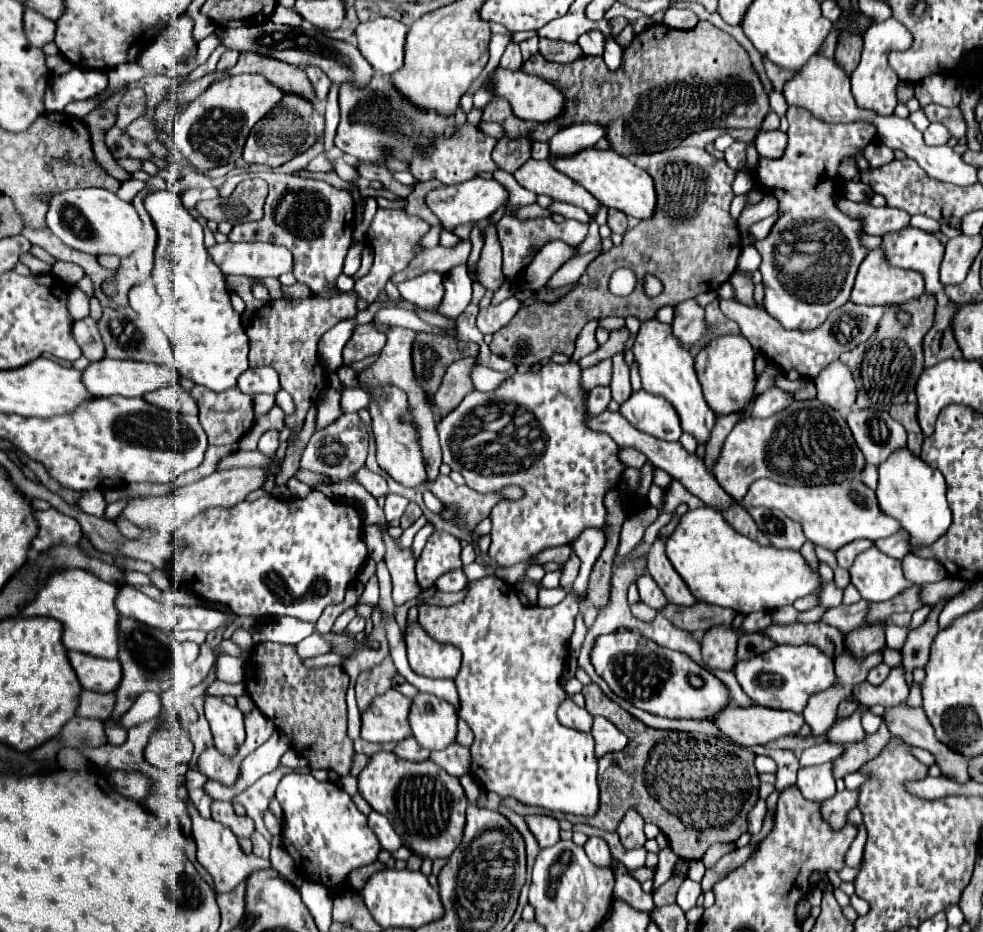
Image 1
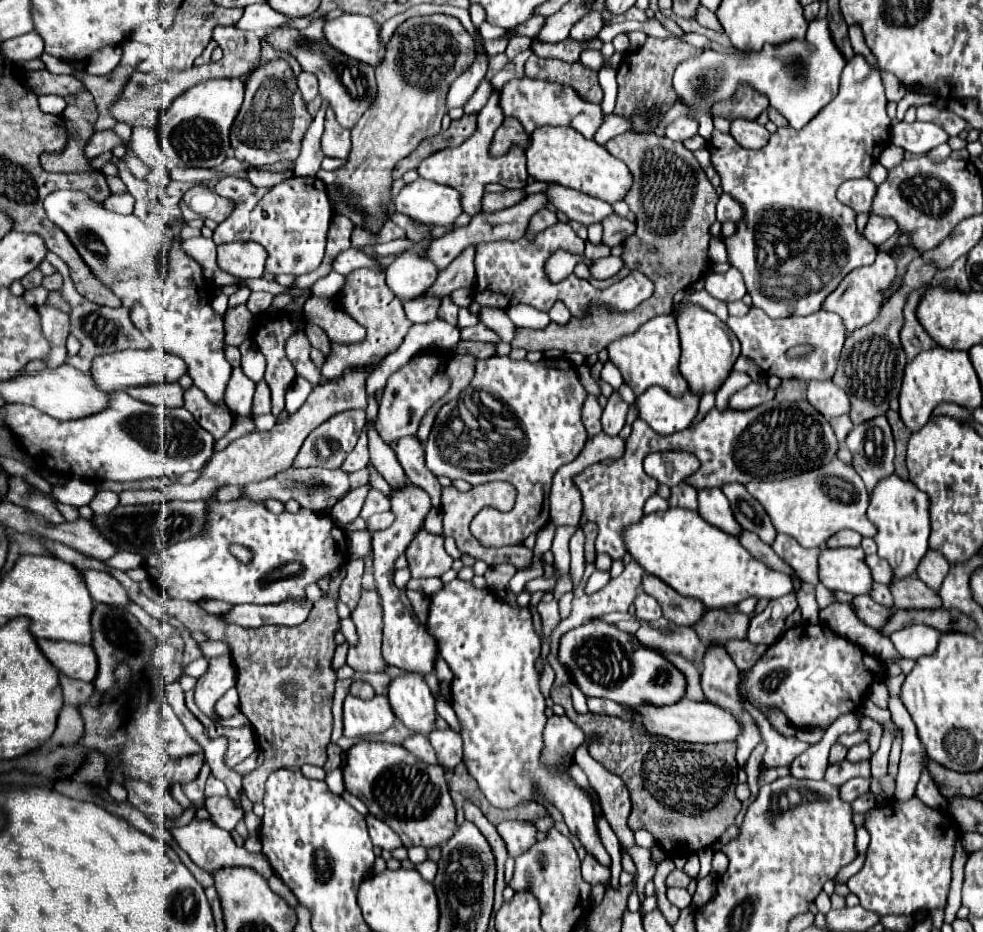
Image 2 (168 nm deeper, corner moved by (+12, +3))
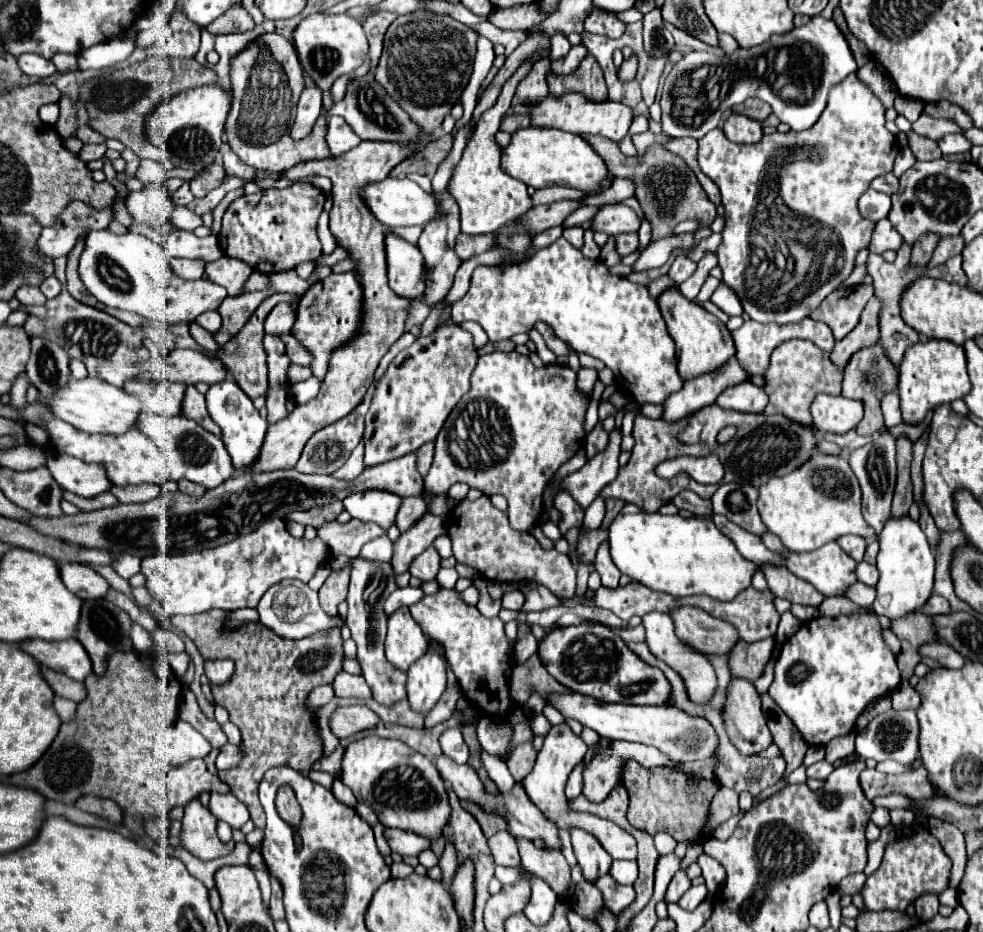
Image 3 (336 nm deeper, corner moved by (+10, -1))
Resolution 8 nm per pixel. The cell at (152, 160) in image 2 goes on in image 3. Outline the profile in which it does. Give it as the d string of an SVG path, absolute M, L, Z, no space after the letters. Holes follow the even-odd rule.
M157 183L145 185L139 193L129 193L125 205L135 223L151 227L165 225L169 221L169 213L173 207L171 199L165 193L165 187Z

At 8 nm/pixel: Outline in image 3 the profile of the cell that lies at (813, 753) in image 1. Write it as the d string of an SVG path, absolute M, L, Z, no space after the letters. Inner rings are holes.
M891 709L883 715L877 715L863 733L857 733L855 751L857 751L857 755L861 755L865 759L875 759L877 763L893 759L893 761L899 761L903 765L911 765L919 753L917 739L919 739L917 713L913 709L905 709L905 711L893 711Z

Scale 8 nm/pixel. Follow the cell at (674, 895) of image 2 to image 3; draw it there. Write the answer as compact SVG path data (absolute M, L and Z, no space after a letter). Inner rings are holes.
M705 884L691 885L689 891L679 899L679 907L685 911L693 911L699 903L703 903L707 897L707 887Z

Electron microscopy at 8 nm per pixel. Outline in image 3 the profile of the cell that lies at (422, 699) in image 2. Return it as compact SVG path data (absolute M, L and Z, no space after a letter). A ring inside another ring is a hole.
M429 643L427 653L407 671L407 699L415 711L427 713L443 695L447 685L447 663L439 647Z

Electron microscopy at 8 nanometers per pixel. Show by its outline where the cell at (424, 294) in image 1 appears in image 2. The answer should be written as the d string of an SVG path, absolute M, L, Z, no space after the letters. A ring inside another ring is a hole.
M405 251L387 269L387 285L401 299L411 301L421 297L437 279L439 269L427 259L421 259L415 251Z

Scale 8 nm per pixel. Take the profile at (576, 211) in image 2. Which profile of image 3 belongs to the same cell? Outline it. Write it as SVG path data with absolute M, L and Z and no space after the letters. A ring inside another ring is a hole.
M605 205L593 217L593 231L603 231L607 235L619 233L637 233L641 227L641 219L627 205Z

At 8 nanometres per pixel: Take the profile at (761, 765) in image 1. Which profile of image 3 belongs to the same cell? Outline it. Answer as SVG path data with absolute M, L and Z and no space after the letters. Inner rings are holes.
M733 679L727 701L725 725L733 745L743 755L759 755L765 751L773 743L773 737L765 713L761 711L761 697L753 683Z

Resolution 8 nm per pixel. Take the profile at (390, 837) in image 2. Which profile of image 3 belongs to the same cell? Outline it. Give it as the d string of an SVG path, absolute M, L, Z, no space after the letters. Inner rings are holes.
M385 829L385 837L387 837L391 849L399 855L419 855L421 851L431 847L429 839L423 839L421 835L415 835L413 831Z

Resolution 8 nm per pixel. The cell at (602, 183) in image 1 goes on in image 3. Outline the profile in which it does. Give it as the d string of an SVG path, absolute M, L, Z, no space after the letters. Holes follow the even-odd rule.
M527 127L515 131L511 135L511 143L503 149L501 169L505 169L505 173L535 189L563 185L583 191L595 191L601 185L601 181L609 175L601 157L595 155L593 147L583 137L565 133L561 129L545 127Z

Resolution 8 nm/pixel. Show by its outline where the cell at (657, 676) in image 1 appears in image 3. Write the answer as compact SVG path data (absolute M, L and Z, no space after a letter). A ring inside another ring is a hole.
M579 623L557 627L539 641L539 659L553 679L571 691L605 699L607 703L633 703L633 705L665 705L669 701L671 685L665 675L643 663L619 637L615 629L601 623Z

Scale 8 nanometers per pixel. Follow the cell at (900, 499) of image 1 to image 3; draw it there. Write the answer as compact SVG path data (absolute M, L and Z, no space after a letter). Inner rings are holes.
M911 517L889 519L879 535L879 547L881 549L877 555L877 569L881 573L881 579L877 583L877 597L873 601L873 611L877 615L885 615L891 621L895 621L909 613L919 611L931 597L935 559L925 533L921 531L919 523L915 523Z

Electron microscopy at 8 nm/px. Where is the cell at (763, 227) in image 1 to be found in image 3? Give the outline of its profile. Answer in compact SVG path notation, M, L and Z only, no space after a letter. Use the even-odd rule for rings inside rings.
M711 233L707 239L701 239L696 249L687 257L697 263L707 252L717 251L719 243L721 243L721 233Z

